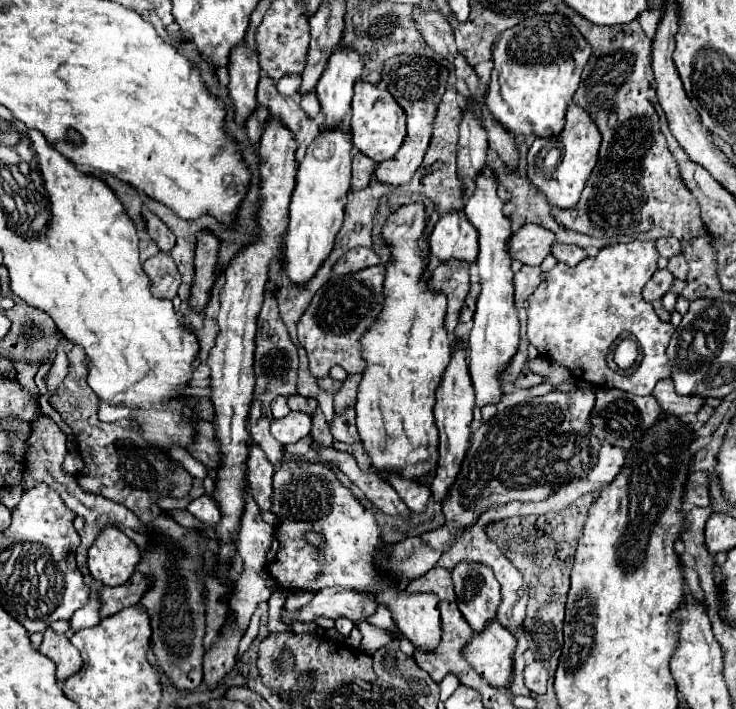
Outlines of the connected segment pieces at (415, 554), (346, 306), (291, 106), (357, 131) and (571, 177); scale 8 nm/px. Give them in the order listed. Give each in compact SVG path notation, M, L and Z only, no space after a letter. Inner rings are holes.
M575 389L569 393L547 393L543 397L535 397L533 401L499 409L499 413L487 421L481 423L481 427L471 435L471 449L467 451L461 471L455 479L455 483L449 489L449 497L441 503L445 513L445 525L437 531L431 531L421 537L409 537L401 543L395 543L391 547L391 557L379 557L381 565L387 569L391 577L401 581L403 577L415 579L427 573L431 567L435 567L441 553L451 545L455 537L459 537L459 531L465 529L465 525L479 519L481 513L485 513L491 505L503 505L507 501L545 501L555 487L567 485L573 479L587 477L587 473L595 467L597 455L601 449L601 441L591 433L591 421L589 415L595 405L595 389Z
M383 265L377 267L367 267L363 271L343 275L343 277L331 277L315 295L305 313L301 315L297 323L297 337L301 347L307 351L309 359L309 371L313 377L327 377L329 369L333 365L341 365L347 373L361 373L365 361L361 359L361 349L359 349L359 337L375 323L383 303Z
M261 77L257 85L257 101L269 109L269 117L279 117L283 123L295 133L297 141L297 161L305 157L307 147L311 141L319 135L321 127L315 119L307 117L307 113L301 109L299 101L293 97L281 95L275 87L275 81L271 77Z
M357 81L355 83L355 95L351 103L351 133L353 133L353 145L373 161L381 163L385 159L395 157L399 147L403 145L403 139L407 135L405 131L405 113L399 107L399 103L387 93L387 89L367 83L367 81Z
M571 103L567 109L567 123L565 123L563 131L555 137L533 141L529 155L527 155L529 181L547 195L551 205L555 205L559 209L575 207L581 197L581 191L583 191L583 187L585 187L595 163L597 163L599 145L601 145L601 133L597 129L597 123L589 117L589 113L583 113L583 109L579 109L579 105ZM551 151L555 151L559 157L557 157L555 165L547 167L545 159L549 157Z

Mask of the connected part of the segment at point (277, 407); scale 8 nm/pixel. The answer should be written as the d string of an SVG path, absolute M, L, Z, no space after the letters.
M277 397L273 403L271 403L271 411L273 411L273 417L275 419L281 419L285 415L289 415L289 405L287 405L287 397Z

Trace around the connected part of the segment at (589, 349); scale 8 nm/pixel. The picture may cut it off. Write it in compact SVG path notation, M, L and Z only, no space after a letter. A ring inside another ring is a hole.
M631 241L631 243L617 243L611 247L603 247L597 253L597 257L587 257L575 267L557 263L551 271L547 271L543 283L525 301L527 319L529 319L527 325L529 343L535 345L543 357L551 357L553 361L571 369L575 377L587 383L593 383L597 387L615 387L633 395L651 395L657 381L671 377L671 363L665 349L675 331L675 327L669 321L659 319L653 305L647 303L641 295L643 285L657 271L657 259L659 253L655 249L655 241ZM621 333L631 333L639 341L639 347L643 351L643 361L631 377L613 373L605 361L605 357L609 355L613 343Z

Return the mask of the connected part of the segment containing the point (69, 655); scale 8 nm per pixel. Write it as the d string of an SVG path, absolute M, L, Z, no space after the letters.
M51 627L43 633L41 653L47 655L57 665L57 679L59 681L65 681L71 673L81 669L79 651L71 645L71 641L65 635L55 633Z

